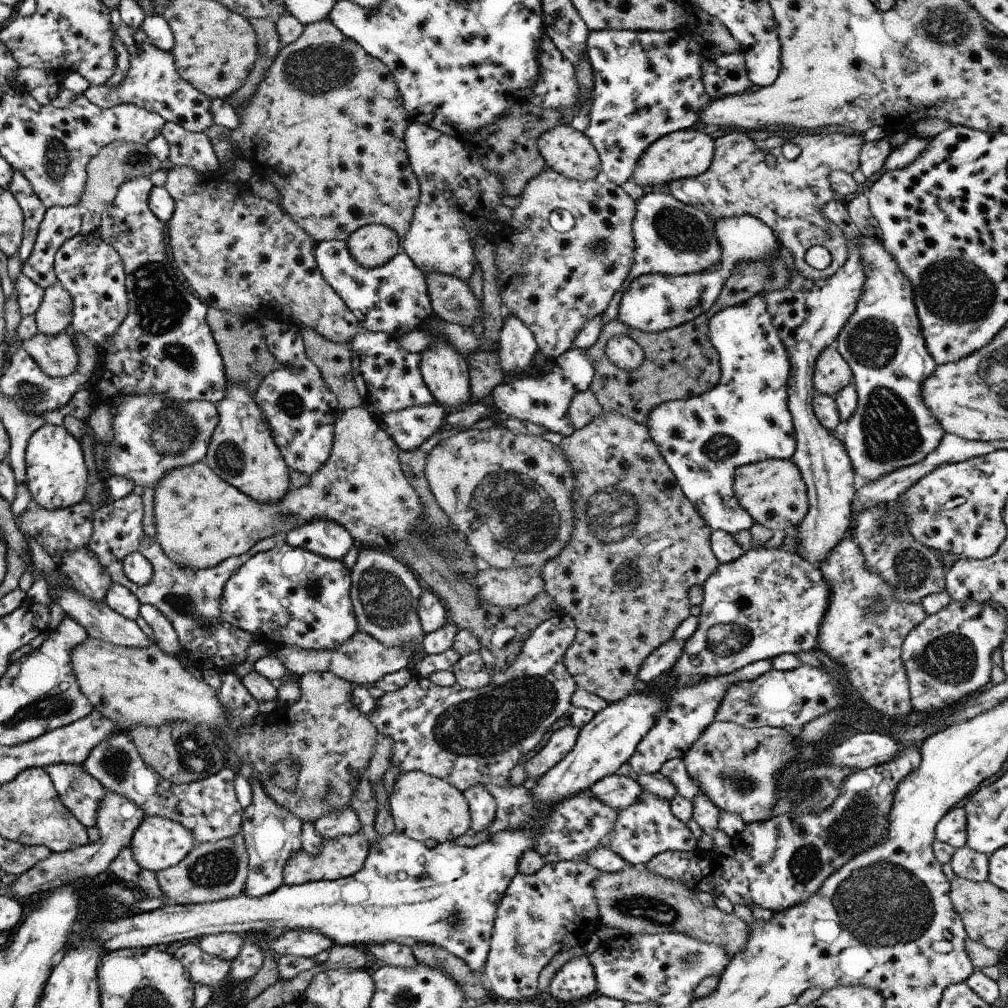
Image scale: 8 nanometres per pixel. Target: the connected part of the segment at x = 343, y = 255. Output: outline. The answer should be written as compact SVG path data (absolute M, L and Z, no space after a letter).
M322 241L314 248L314 260L317 260L322 276L333 285L346 306L357 316L363 330L398 336L426 327L426 323L434 316L426 277L402 250L384 266L364 268L354 260L346 241Z

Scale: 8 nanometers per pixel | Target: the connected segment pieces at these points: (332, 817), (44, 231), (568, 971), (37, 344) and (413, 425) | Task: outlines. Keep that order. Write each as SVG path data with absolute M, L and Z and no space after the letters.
M346 806L343 810L334 810L314 822L316 832L320 834L323 840L332 840L338 836L352 836L358 830L361 830L362 824L360 818L351 806Z
M79 206L52 207L46 210L39 226L30 256L22 264L21 272L47 289L57 283L54 270L56 252L60 246L81 232L83 209Z
M588 955L572 958L552 978L549 993L560 1002L575 1004L577 1000L590 998L598 990L593 966Z
M60 332L56 336L38 333L23 341L23 349L33 356L42 372L50 377L65 377L78 366L78 356L74 352L70 334Z
M437 403L410 406L398 412L382 414L377 425L401 451L411 451L419 449L424 441L442 428L447 413L448 410Z

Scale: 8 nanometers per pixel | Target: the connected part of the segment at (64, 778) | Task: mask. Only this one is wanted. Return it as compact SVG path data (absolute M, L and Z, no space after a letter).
M55 764L45 766L52 777L62 804L73 813L86 828L96 826L98 808L106 798L106 788L101 781L90 776L82 765Z

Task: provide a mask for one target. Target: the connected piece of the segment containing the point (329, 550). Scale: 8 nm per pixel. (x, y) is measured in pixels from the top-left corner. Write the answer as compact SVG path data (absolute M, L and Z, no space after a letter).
M316 518L300 528L290 530L286 542L340 562L343 562L350 548L356 546L355 540L344 526L326 518Z

